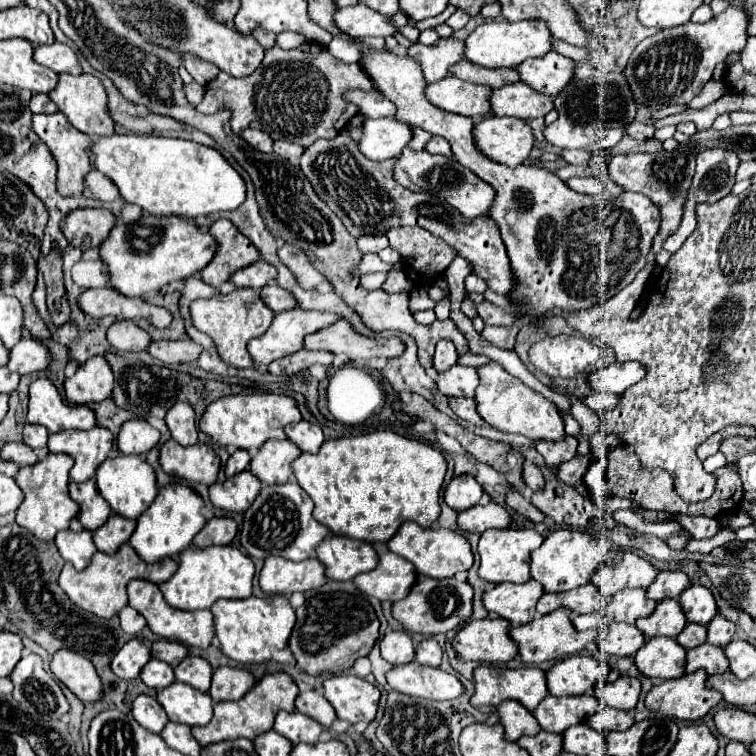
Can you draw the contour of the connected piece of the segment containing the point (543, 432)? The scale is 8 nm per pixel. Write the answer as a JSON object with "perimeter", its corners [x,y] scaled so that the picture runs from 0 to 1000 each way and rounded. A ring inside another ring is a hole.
{"perimeter":[[[644,480],[634,485],[634,512],[628,517],[631,544],[634,549],[655,567],[668,573],[687,573],[700,578],[702,583],[724,581],[724,583],[742,583],[747,578],[745,554],[734,538],[734,533],[724,530],[716,520],[697,512],[689,501],[673,496],[663,480]]]}

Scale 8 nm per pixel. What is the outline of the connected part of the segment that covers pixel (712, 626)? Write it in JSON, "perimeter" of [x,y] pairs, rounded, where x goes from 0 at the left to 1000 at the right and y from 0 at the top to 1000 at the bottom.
{"perimeter":[[[946,813],[940,819],[940,824],[935,827],[935,848],[940,853],[951,853],[959,856],[972,840],[972,824],[967,824],[964,819],[959,819],[956,813]]]}

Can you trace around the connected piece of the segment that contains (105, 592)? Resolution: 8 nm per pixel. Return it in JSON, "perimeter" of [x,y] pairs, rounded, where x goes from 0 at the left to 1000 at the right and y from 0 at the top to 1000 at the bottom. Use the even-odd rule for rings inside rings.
{"perimeter":[[[163,718],[157,724],[157,729],[152,729],[147,734],[128,729],[120,737],[118,750],[110,753],[110,755],[99,755],[99,750],[94,750],[94,745],[86,745],[83,755],[81,755],[81,763],[78,763],[78,774],[91,787],[91,792],[97,798],[102,798],[102,803],[110,803],[118,811],[142,819],[142,816],[149,816],[152,811],[157,811],[168,800],[165,776],[173,766],[194,766],[200,771],[216,771],[231,755],[234,755],[234,742],[231,739],[218,737],[208,745],[192,745],[171,718]]]}

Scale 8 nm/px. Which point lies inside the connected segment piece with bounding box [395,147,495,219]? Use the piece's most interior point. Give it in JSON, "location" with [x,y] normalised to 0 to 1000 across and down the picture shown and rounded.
{"location":[624,261]}

